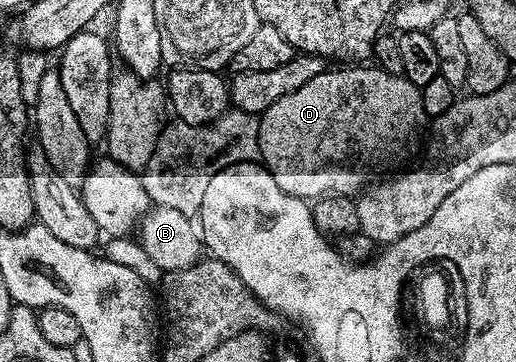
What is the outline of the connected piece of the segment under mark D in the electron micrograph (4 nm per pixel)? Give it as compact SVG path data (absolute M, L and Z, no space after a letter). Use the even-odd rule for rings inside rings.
M370 67L327 68L316 75L316 79L308 79L304 87L296 87L292 95L276 99L276 103L261 114L260 161L274 176L276 183L280 183L284 191L288 191L288 195L303 199L354 195L371 180L369 177L373 173L390 169L393 165L407 164L405 161L414 149L410 140L417 135L418 124L424 121L421 88L413 85L407 77L386 73L381 67L366 68Z

